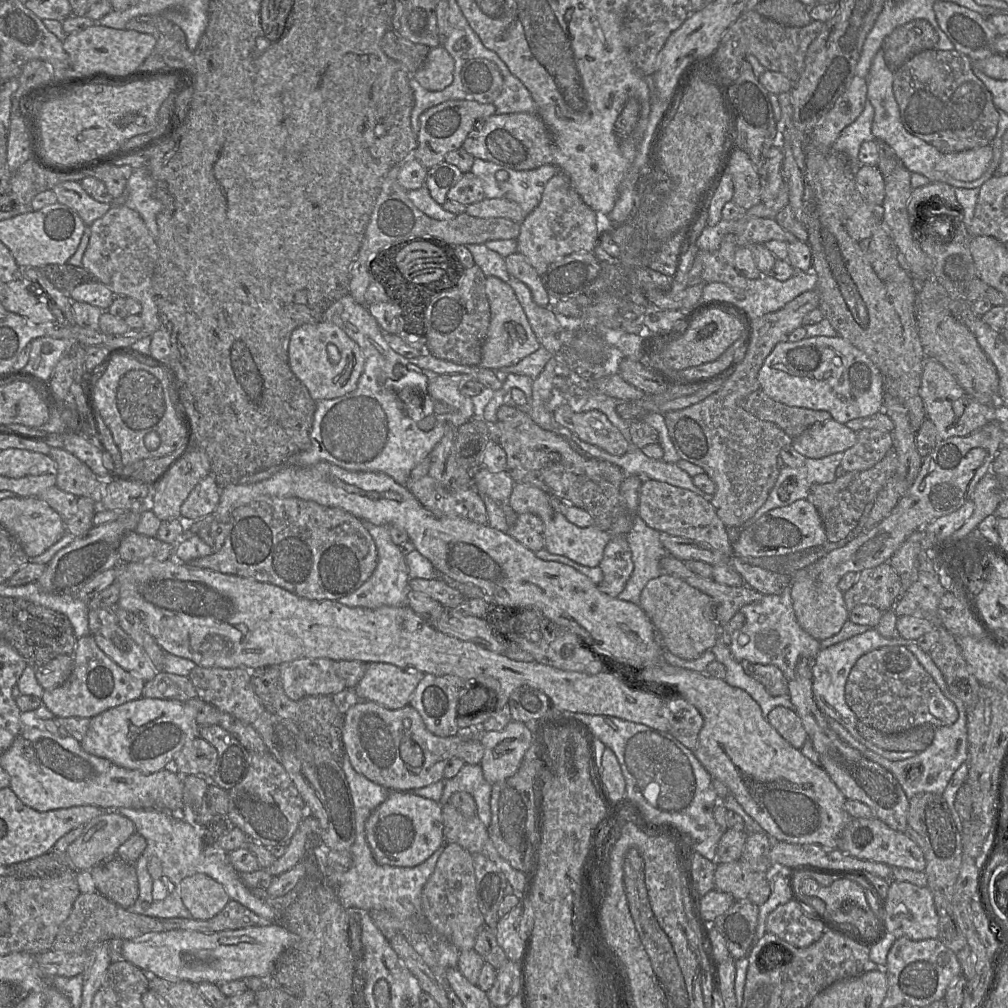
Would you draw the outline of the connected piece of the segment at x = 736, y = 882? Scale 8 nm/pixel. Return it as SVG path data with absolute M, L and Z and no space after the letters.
M741 859L716 863L714 884L717 890L730 894L735 901L749 901L758 906L771 893L766 873L750 869Z

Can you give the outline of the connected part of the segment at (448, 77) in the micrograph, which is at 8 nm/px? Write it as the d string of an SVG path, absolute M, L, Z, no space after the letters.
M441 45L430 49L425 62L411 75L429 91L441 91L453 81L455 61Z

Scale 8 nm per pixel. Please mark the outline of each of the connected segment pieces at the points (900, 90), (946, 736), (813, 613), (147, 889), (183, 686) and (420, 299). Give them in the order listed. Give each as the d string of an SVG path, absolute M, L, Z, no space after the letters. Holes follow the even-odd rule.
M930 49L912 56L894 72L893 90L905 129L942 154L991 145L996 136L999 109L972 71L971 59L955 49Z
M906 639L905 646L915 655L919 663L931 675L931 677L934 679L942 691L943 695L954 703L958 711L958 718L956 722L949 726L935 728L933 741L924 751L917 753L911 758L899 761L888 760L887 758L870 750L863 743L856 740L842 724L832 719L831 717L827 717L827 722L829 727L844 743L858 750L867 759L878 763L886 770L891 772L901 785L907 798L910 800L915 795L924 792L942 794L955 771L960 767L962 763L968 761L968 742L967 715L964 703L959 698L950 693L941 671L935 665L929 653L924 652L918 646L916 641L909 642Z
M980 429L969 436L951 437L939 442L935 449L923 458L922 467L918 476L908 491L900 498L890 515L880 521L868 532L862 533L845 546L835 549L819 558L810 566L800 569L793 574L793 583L790 586L790 596L796 619L801 628L818 641L825 640L837 634L848 621L849 611L845 605L844 593L838 588L840 579L848 572L860 573L864 569L876 567L889 562L895 551L902 543L917 530L922 530L938 517L949 515L966 501L971 499L976 485L989 471L1001 444L991 435Z
M119 808L117 811L134 823L136 828L135 833L143 836L147 843L145 850L134 863L138 879L139 895L134 905L128 909L130 912L161 920L192 918L190 912L182 902L180 883L186 877L202 873L220 883L225 888L230 900L240 903L259 915L263 918L264 922L276 923L281 910L274 909L264 899L254 895L243 884L241 876L230 865L228 853L222 850L218 844L204 842L201 829L194 823L184 819L179 814L161 809ZM153 856L160 860L162 867L162 876L156 879L163 881L167 887L167 895L161 900L155 900L152 895L152 886L155 878L150 873L149 861ZM143 901L149 903L147 909L142 908Z
M158 671L153 679L145 682L142 696L186 702L196 698L197 692L188 676Z
M416 242L404 246L400 251L395 248L381 251L370 264L372 281L379 282L385 289L392 302L395 302L402 312L404 331L422 340L425 336L425 314L432 297L438 292L450 289L460 281L464 268L462 267L453 247L446 242L442 243L444 252L434 247L432 252L411 253Z

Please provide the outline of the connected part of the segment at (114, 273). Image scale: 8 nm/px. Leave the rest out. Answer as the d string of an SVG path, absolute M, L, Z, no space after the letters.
M111 205L107 213L90 226L88 246L82 266L94 280L107 286L115 296L134 298L142 305L143 331L149 336L163 326L152 296L152 277L158 247L140 215L125 205Z

